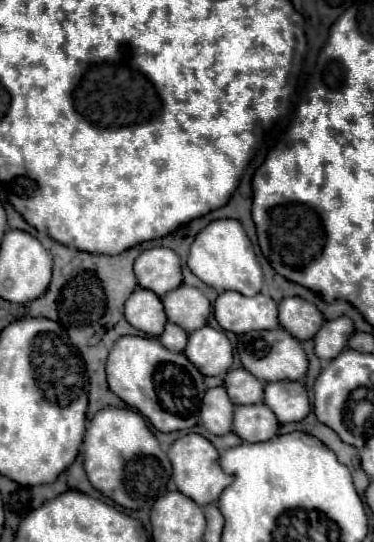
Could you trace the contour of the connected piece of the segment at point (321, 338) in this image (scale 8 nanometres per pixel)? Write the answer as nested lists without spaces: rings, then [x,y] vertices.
[[[337,317],[333,321],[325,321],[319,333],[315,335],[315,355],[323,361],[337,357],[347,347],[347,341],[353,333],[355,329],[349,317]]]

